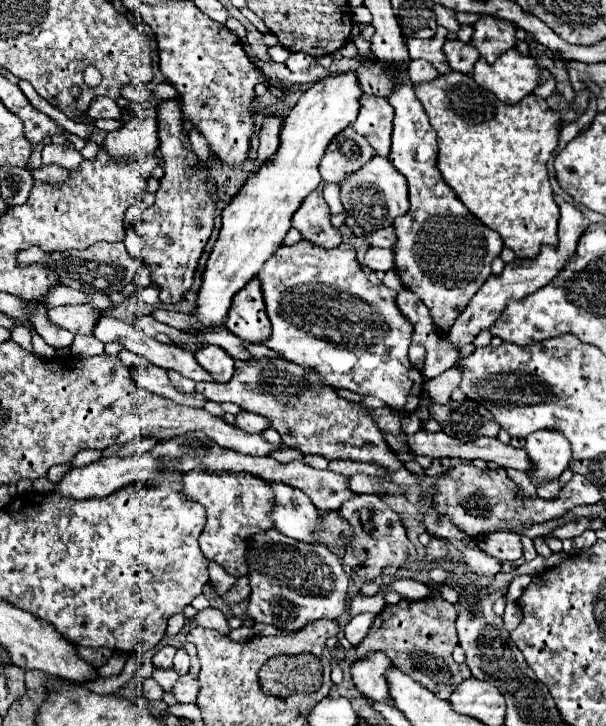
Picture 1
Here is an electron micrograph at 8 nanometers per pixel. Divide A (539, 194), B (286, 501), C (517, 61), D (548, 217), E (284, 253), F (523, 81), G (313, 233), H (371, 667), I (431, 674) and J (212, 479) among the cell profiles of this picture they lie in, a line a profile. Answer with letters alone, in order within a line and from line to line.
A D
B
C F
E
G
H
I
J

